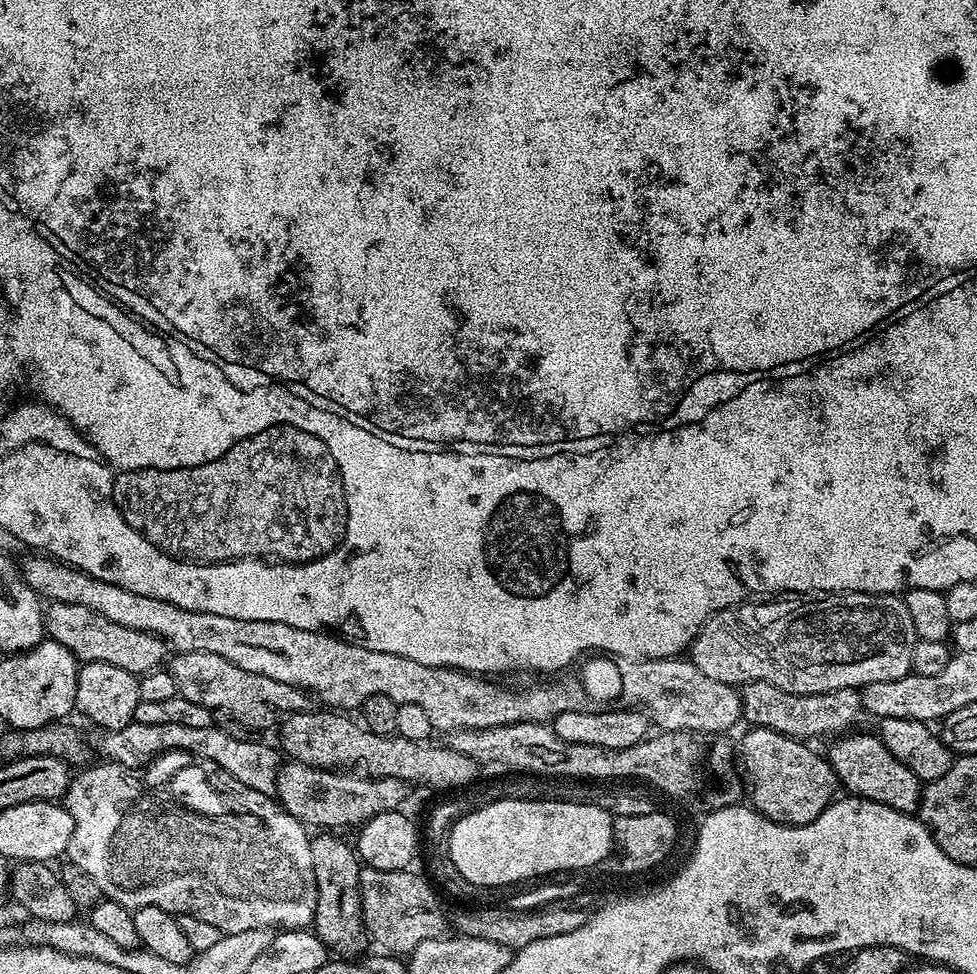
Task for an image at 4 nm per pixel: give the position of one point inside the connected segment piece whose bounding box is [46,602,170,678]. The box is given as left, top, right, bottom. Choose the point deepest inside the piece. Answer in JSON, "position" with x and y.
{"position":[91,638]}

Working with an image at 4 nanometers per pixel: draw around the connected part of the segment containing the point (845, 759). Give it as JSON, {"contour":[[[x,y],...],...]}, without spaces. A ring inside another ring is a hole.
{"contour":[[[852,734],[833,739],[836,741],[826,751],[828,765],[834,770],[839,787],[845,793],[861,796],[863,800],[873,800],[899,812],[915,813],[920,807],[922,781],[914,774],[914,770],[902,766],[902,762],[898,762],[898,758],[894,758],[894,754],[886,750],[879,735],[848,735]]]}

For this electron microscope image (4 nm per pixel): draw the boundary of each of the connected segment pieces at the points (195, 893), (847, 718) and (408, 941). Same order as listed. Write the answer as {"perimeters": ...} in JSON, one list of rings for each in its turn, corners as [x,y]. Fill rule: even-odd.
{"perimeters":[[[[99,763],[73,775],[62,803],[76,823],[67,859],[74,866],[82,866],[82,870],[98,882],[107,899],[133,910],[158,906],[177,917],[193,916],[210,922],[210,926],[218,926],[221,934],[242,934],[242,930],[259,928],[307,929],[313,923],[316,879],[308,849],[310,836],[296,832],[296,836],[288,836],[288,840],[276,840],[266,826],[257,822],[249,823],[249,828],[239,828],[236,824],[227,824],[224,818],[202,816],[171,798],[151,796],[135,771],[120,764]]],[[[751,680],[739,689],[740,710],[749,725],[758,728],[769,728],[781,732],[784,736],[794,736],[797,740],[811,741],[811,736],[824,736],[827,732],[841,733],[848,730],[859,716],[860,693],[855,688],[839,688],[833,692],[822,694],[802,694],[792,696],[786,690],[774,686],[770,682]],[[844,728],[844,729],[842,729]]],[[[361,867],[360,914],[364,918],[367,935],[371,939],[373,936],[384,947],[381,949],[385,953],[410,954],[420,942],[445,935],[444,912],[436,901],[437,889],[427,882],[415,876],[412,870],[387,872]]]]}

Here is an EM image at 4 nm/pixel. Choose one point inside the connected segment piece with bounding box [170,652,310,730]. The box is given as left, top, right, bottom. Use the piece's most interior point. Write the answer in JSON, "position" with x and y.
{"position":[256,701]}

